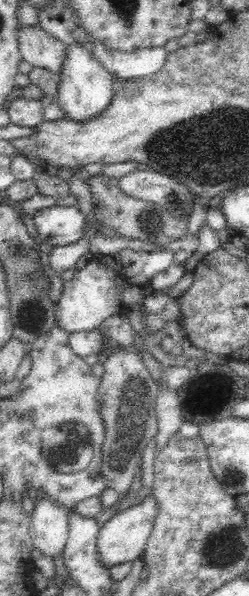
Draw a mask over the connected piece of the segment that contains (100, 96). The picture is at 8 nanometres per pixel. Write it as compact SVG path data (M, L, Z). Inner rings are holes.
M84 43L65 44L64 48L65 58L59 74L57 102L66 113L66 118L87 122L109 106L114 95L114 77L100 65L90 47Z

